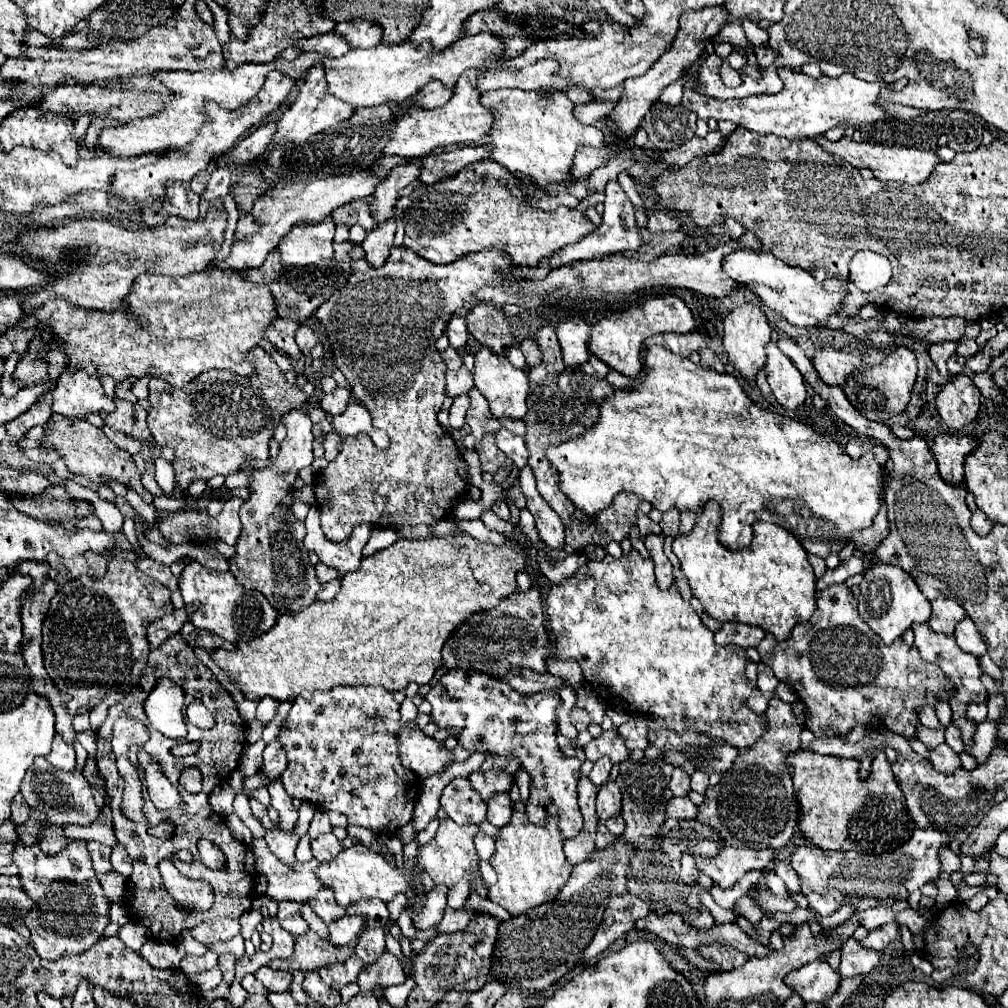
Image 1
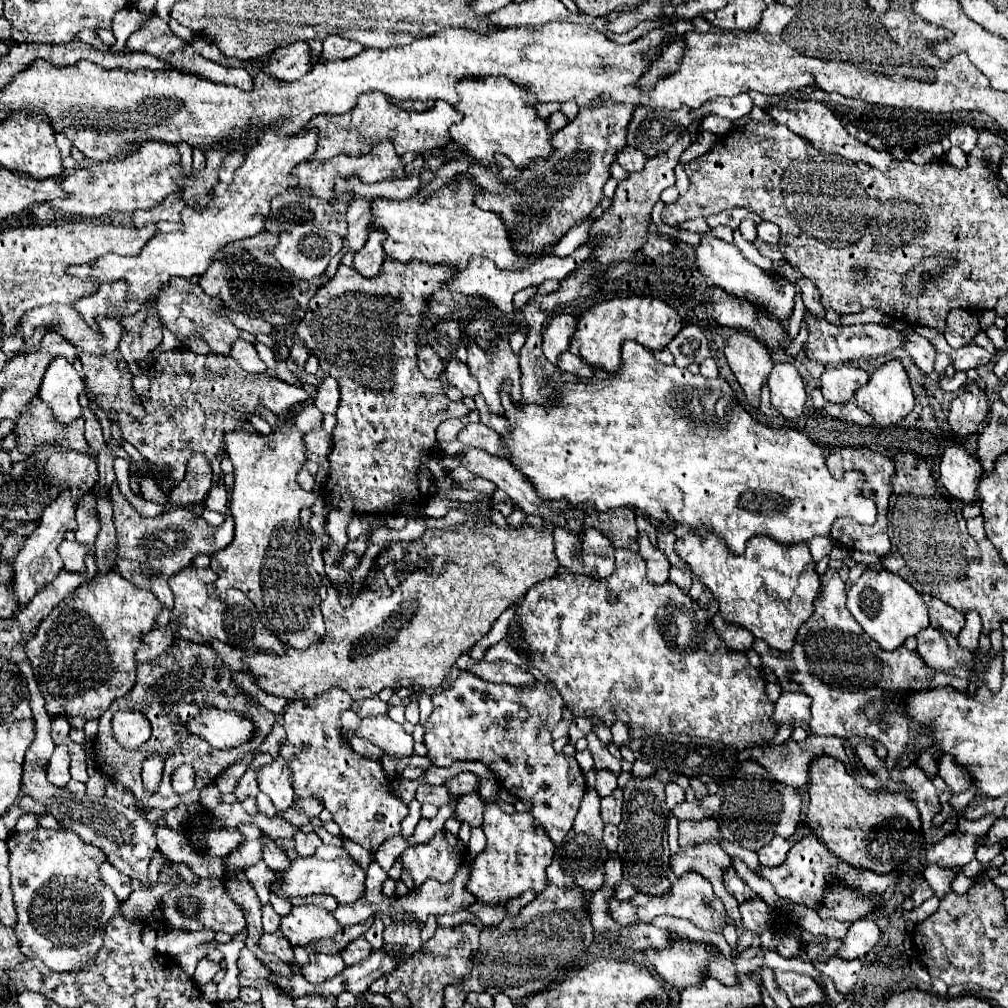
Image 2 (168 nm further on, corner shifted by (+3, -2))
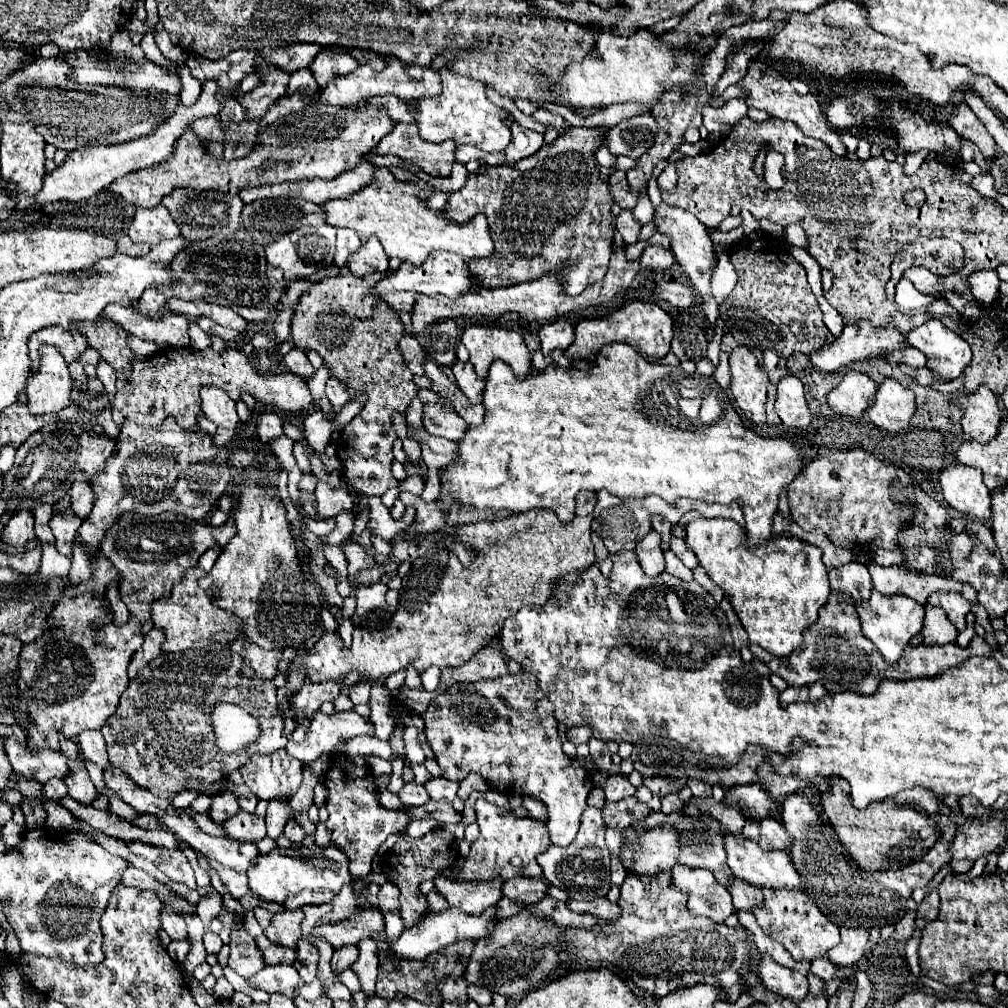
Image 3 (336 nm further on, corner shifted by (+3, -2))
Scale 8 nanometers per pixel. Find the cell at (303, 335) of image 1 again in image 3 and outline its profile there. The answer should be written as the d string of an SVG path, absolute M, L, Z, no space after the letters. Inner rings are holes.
M292 348L286 356L284 356L284 364L286 368L296 374L296 376L302 376L302 378L310 378L314 374L314 368L306 356L306 350L302 348Z

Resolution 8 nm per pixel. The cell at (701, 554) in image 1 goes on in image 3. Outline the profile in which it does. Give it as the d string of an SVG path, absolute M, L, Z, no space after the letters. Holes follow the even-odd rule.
M698 518L686 526L684 542L698 556L714 584L724 590L748 632L748 640L774 656L788 656L800 646L802 630L818 618L818 610L830 596L822 550L786 536L778 536L766 546L746 548L742 538L740 524L734 520Z

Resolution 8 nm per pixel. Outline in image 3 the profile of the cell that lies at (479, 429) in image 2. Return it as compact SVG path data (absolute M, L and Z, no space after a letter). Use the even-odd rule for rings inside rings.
M424 404L424 428L434 436L460 442L468 430L468 424L456 412L444 410L438 404Z

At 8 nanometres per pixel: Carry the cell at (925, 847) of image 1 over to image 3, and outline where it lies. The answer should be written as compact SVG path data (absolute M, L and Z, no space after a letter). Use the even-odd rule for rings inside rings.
M732 832L726 834L724 838L724 848L726 848L726 854L728 854L728 868L732 870L732 874L752 886L758 886L758 888L772 888L772 890L780 890L780 888L800 888L802 880L800 880L800 874L796 872L794 868L794 862L790 858L790 850L776 850L776 852L764 852L758 842L752 842L752 840L746 840L742 846L738 846L736 838Z

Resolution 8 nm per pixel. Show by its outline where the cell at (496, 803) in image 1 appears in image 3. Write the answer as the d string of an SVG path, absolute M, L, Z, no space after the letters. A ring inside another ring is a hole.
M430 800L426 806L416 806L416 808L404 808L412 820L422 820L422 818L434 818L436 822L442 824L460 824L464 816L454 810L454 806L446 800Z

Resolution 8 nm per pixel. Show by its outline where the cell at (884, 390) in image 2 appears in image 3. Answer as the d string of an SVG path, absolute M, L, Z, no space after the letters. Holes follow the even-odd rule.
M884 378L884 382L878 384L876 398L872 406L868 406L866 414L872 420L872 424L878 426L880 430L900 432L908 428L914 410L916 410L914 392L892 378Z

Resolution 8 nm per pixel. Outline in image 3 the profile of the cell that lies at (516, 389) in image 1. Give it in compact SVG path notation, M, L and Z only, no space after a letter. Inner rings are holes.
M470 326L462 334L462 344L470 352L470 362L478 378L488 376L488 368L494 360L506 362L520 380L530 374L530 352L522 336L514 330Z

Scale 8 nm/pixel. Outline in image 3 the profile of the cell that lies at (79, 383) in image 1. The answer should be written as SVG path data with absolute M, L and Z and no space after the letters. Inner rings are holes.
M44 346L40 354L40 368L28 378L26 386L28 406L34 414L58 414L72 404L72 380L68 374L68 364L52 346Z

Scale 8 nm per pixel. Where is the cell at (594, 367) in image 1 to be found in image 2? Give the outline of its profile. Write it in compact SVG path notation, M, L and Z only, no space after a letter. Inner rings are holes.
M566 352L566 354L562 354L562 358L558 358L558 364L556 364L560 370L564 370L564 372L570 372L570 374L574 374L574 376L578 376L580 380L592 380L592 366L588 366L582 358L578 358L578 356L574 356L574 354L570 354L570 352Z

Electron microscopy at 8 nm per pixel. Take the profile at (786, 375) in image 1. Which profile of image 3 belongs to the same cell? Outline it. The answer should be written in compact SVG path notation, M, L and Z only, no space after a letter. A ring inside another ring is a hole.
M788 374L778 382L776 394L776 414L786 426L806 428L810 424L810 410L804 400L804 384L798 376Z

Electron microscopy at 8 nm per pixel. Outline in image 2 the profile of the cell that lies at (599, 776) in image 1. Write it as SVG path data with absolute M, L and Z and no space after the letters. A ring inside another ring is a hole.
M600 770L596 772L596 792L600 798L610 796L618 786L618 780L614 774L610 774L610 770Z

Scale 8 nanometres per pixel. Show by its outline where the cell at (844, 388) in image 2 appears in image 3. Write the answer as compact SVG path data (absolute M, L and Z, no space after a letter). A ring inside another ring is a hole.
M848 370L842 376L840 384L834 390L830 390L826 400L832 412L860 418L862 412L874 400L874 388L876 388L876 382L870 380L870 376L858 370Z

